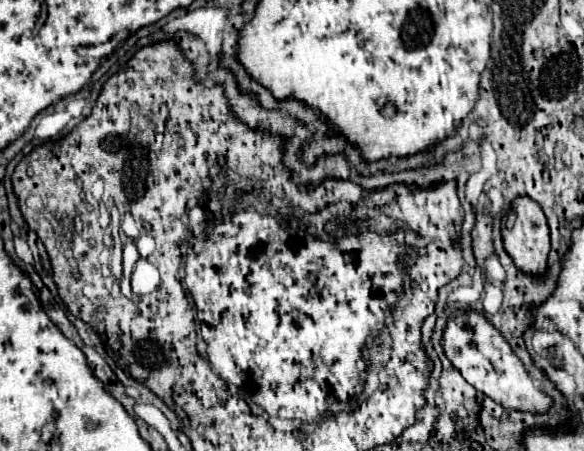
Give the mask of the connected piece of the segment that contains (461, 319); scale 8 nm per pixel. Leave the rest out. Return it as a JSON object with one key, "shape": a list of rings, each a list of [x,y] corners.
{"shape":[[[459,311],[457,315],[453,315],[443,335],[443,349],[449,361],[477,391],[485,393],[505,409],[527,413],[547,413],[551,409],[553,399],[541,387],[537,387],[503,335],[499,335],[499,331],[495,331],[495,327],[483,315],[475,311]]]}

